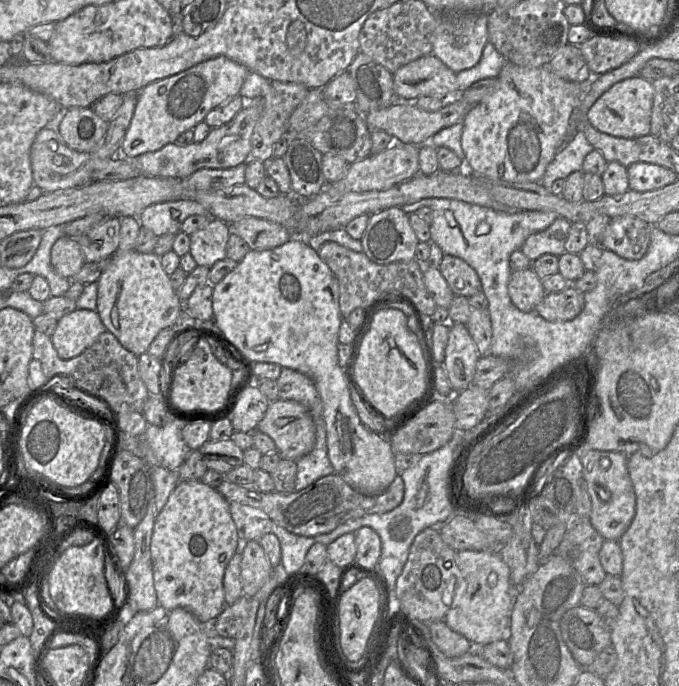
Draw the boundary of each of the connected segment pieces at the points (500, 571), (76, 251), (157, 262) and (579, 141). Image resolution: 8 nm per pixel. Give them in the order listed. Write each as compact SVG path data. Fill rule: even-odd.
M460 550L456 553L460 571L454 598L444 617L445 623L474 646L510 638L511 614L520 588L514 587L510 569L496 551Z
M68 236L58 239L51 249L51 265L64 278L77 274L85 262L81 246Z
M137 217L120 219L120 241L116 252L110 257L110 263L99 277L97 289L97 313L107 331L111 332L121 345L136 356L147 352L158 333L171 327L183 309L183 303L170 283L170 277L162 268L160 257L151 253L139 253L135 250L135 241L141 229Z
M578 130L556 153L547 166L541 184L550 189L557 179L566 179L571 173L582 170L585 157L594 150L583 130Z

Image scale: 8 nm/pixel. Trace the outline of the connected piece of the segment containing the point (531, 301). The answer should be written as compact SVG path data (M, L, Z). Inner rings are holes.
M531 267L511 273L508 292L513 304L523 312L534 311L546 295L542 280Z

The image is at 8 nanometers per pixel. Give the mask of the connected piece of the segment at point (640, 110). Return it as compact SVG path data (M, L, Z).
M639 75L617 82L591 106L586 122L600 132L622 138L638 138L650 134L654 98L652 81Z

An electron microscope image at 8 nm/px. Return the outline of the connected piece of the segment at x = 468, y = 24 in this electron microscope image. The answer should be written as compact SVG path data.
M449 12L448 17L442 18L439 13L436 13L436 27L432 34L432 54L439 58L448 68L455 73L465 69L470 69L475 66L481 59L483 49L488 42L488 12Z

